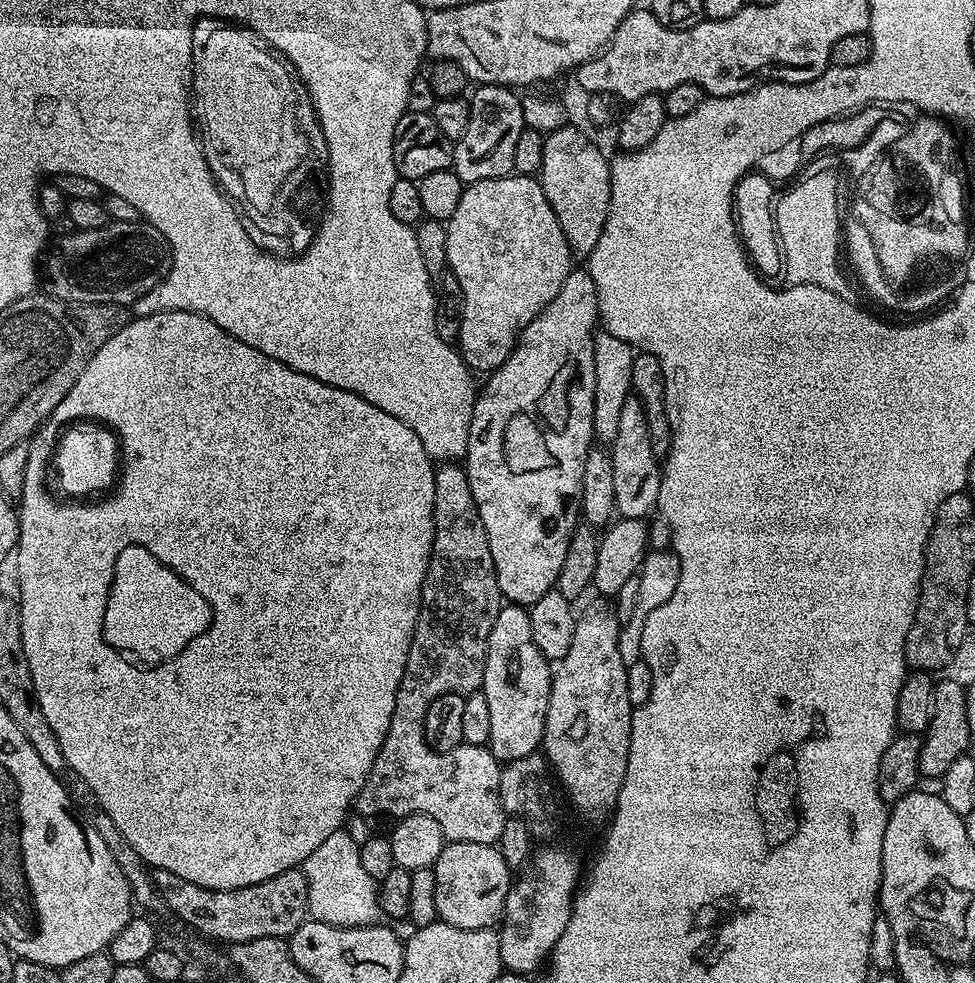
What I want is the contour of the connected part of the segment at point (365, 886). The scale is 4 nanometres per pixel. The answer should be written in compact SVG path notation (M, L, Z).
M345 829L330 834L302 865L307 879L308 910L311 919L327 925L358 928L377 923L381 917L378 882L362 867L360 845Z

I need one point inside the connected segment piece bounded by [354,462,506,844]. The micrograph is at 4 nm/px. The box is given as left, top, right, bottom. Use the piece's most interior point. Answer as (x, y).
(460, 789)

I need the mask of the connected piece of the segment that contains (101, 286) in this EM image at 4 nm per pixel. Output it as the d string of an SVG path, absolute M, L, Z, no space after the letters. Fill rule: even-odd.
M113 220L105 223L104 227L98 230L77 230L72 234L66 234L65 237L59 238L55 241L56 245L49 247L42 256L42 280L48 283L46 288L47 295L55 296L58 300L65 300L71 304L81 304L82 302L98 302L99 304L123 304L125 306L132 306L135 300L140 300L147 297L154 290L154 286L158 286L158 282L164 279L164 273L170 267L170 249L165 241L164 236L157 228L149 226L147 223L136 222L120 222Z

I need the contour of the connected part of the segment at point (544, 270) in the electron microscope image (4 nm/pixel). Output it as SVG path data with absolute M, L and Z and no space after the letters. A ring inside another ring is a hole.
M509 174L467 185L462 198L458 198L458 210L454 210L446 227L448 268L458 278L458 286L462 286L458 351L473 373L491 374L510 358L520 331L562 290L562 282L566 282L574 267L574 257L542 184L530 176Z

